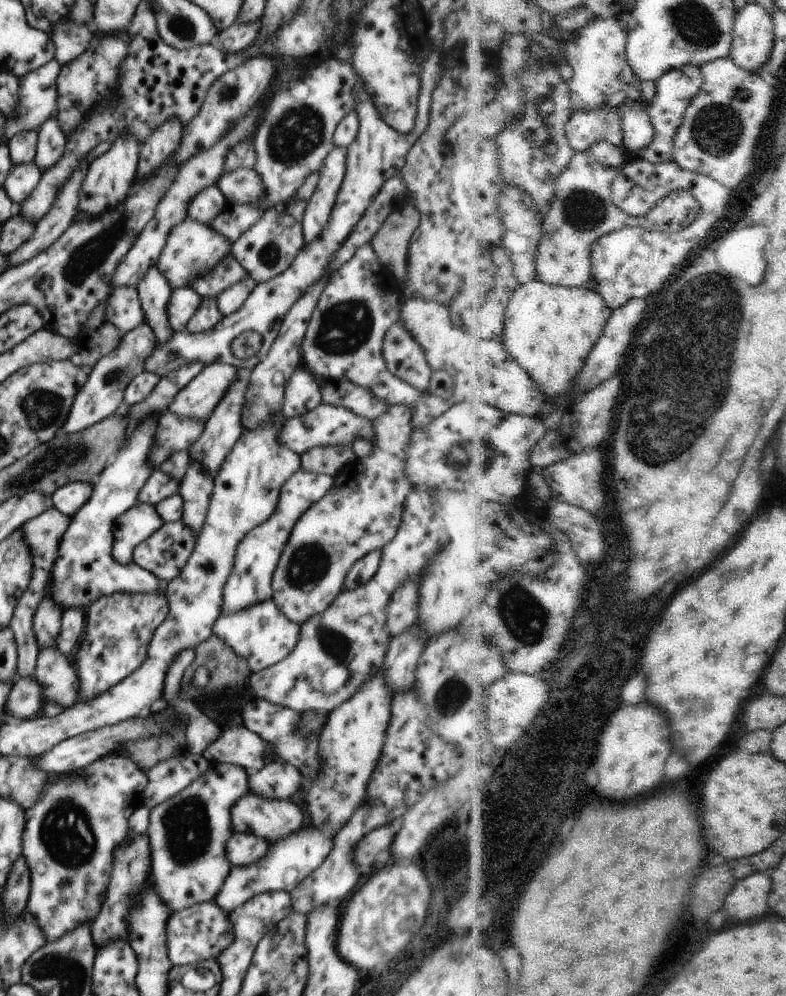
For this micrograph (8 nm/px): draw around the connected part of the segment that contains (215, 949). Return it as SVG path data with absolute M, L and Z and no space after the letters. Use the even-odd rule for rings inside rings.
M202 902L194 908L186 908L172 914L166 926L166 936L166 954L168 959L172 960L171 965L197 964L210 958L217 960L218 954L234 942L230 920L214 902Z

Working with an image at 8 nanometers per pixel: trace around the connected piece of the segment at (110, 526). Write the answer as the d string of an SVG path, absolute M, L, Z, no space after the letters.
M146 416L144 420L140 420L138 422L138 426L133 426L131 431L127 434L126 444L120 448L116 454L116 460L105 468L105 470L100 474L100 480L93 484L92 495L88 502L86 502L86 506L84 506L74 518L72 518L72 522L70 522L70 526L68 526L68 530L66 530L66 534L64 534L64 538L62 538L62 544L60 544L60 550L58 550L58 554L56 557L56 566L54 566L54 570L51 573L52 576L52 600L58 604L58 606L62 606L62 608L84 608L84 606L88 606L88 604L92 604L94 600L98 600L98 596L106 596L108 594L112 595L114 592L136 592L136 594L152 594L152 592L158 592L160 587L165 587L164 583L162 583L158 576L154 576L152 572L147 572L145 569L140 568L134 563L129 564L119 564L114 561L112 557L112 542L114 542L113 538L113 530L116 526L117 519L123 514L126 513L130 508L133 508L138 503L138 494L140 494L140 490L146 484L146 480L152 476L152 470L156 469L156 466L152 468L150 466L150 460L148 460L148 450L150 450L150 446L152 446L152 442L154 442L154 432L156 432L156 422L160 424L160 417L158 416Z

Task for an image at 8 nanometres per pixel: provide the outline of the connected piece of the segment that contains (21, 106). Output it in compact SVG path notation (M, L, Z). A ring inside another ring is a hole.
M50 60L38 70L28 72L19 79L19 98L14 116L6 118L5 142L16 134L36 130L57 112L57 79L61 70L56 60Z

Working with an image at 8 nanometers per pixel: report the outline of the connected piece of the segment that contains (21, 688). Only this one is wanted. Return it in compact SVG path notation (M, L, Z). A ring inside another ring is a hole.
M22 676L14 682L4 710L18 718L34 718L41 706L42 688L38 686L36 676Z

